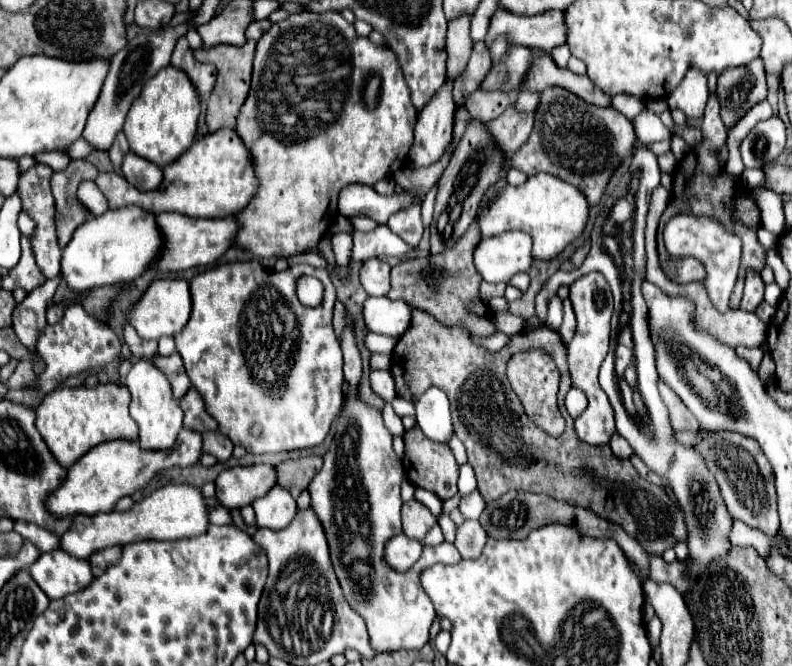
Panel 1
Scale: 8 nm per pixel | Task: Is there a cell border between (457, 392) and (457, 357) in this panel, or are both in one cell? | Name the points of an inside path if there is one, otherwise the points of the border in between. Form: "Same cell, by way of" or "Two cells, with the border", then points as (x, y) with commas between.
Same cell, by way of (459, 375)

